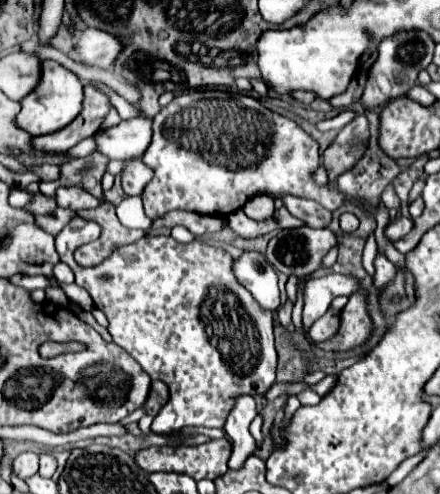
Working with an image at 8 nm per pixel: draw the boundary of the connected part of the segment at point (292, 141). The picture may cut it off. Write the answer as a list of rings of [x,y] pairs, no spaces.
[[[188,90],[160,108],[152,118],[152,128],[152,142],[142,156],[154,168],[154,178],[142,192],[144,210],[150,218],[164,216],[170,210],[228,216],[260,192],[308,198],[326,210],[336,210],[344,202],[338,190],[318,188],[312,182],[312,172],[320,166],[318,142],[294,120],[266,108],[250,94]]]

